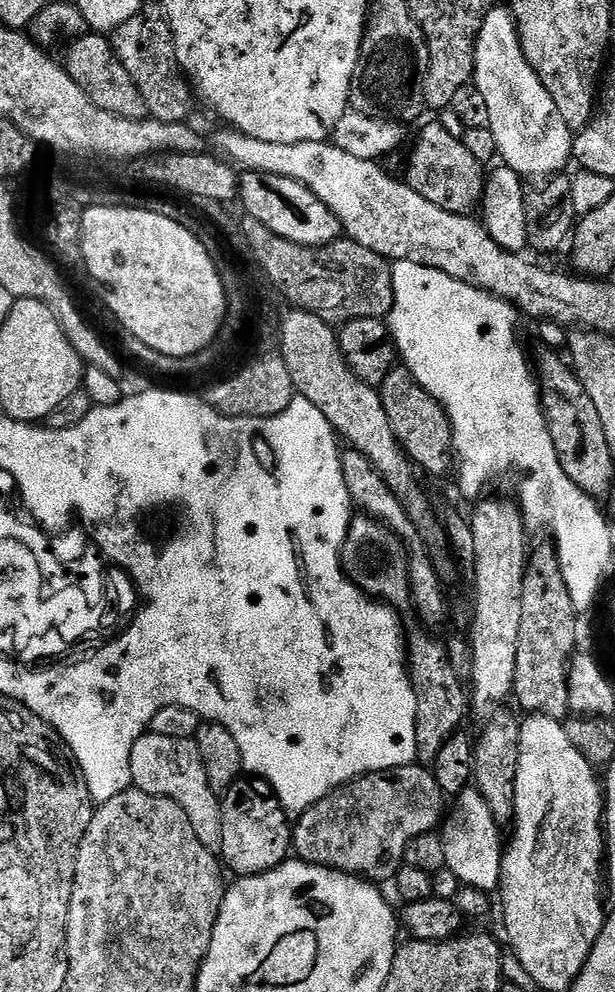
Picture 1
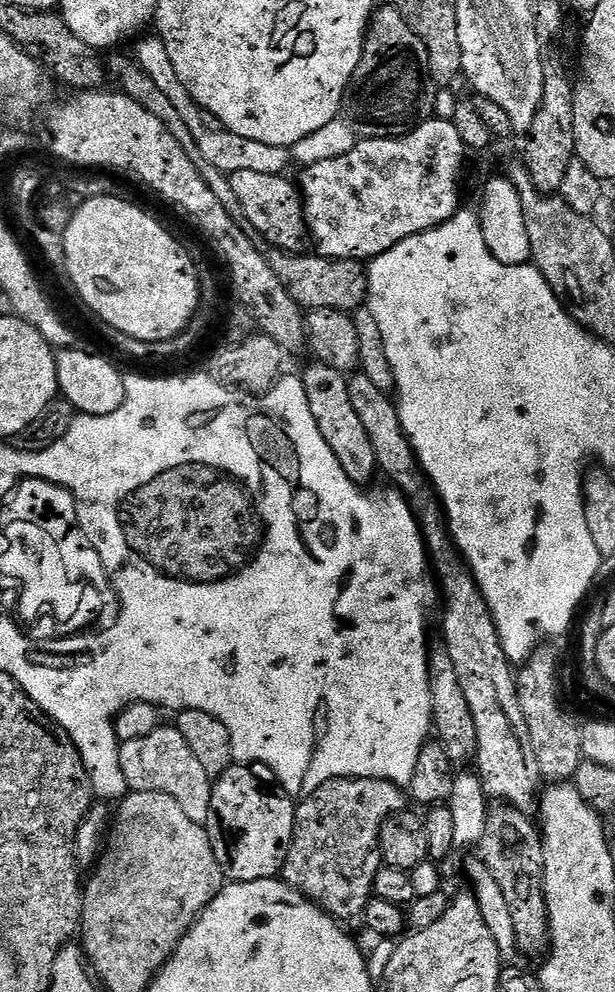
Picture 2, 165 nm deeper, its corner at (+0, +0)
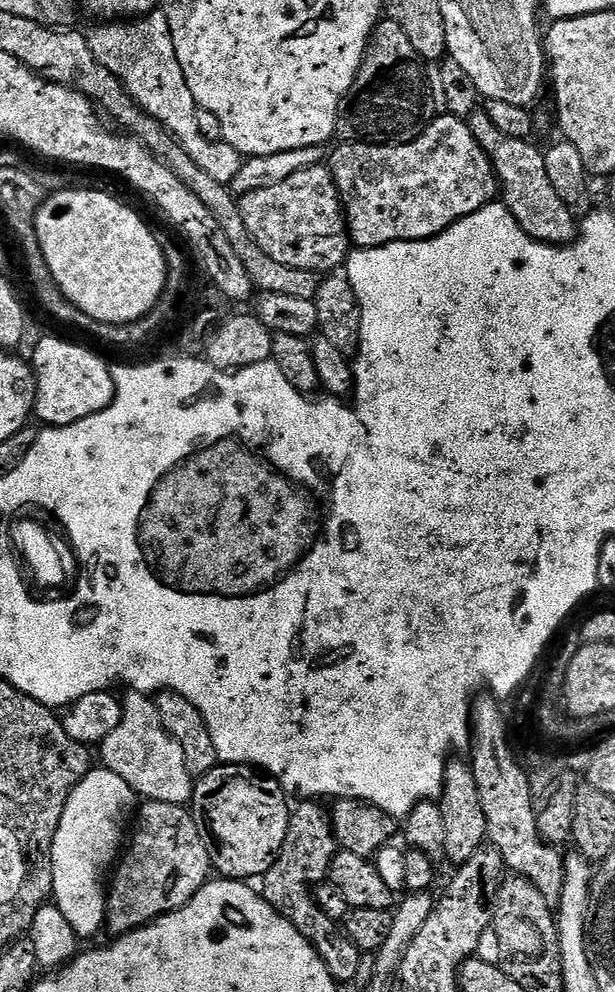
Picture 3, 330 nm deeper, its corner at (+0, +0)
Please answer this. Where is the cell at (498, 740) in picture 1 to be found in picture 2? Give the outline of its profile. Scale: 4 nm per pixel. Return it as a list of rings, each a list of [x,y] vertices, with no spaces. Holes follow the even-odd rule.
[[[511,806],[493,807],[488,813],[486,834],[478,845],[478,856],[494,874],[498,886],[502,886],[502,894],[510,905],[517,953],[521,957],[543,957],[549,951],[550,937],[544,893],[544,838],[541,829],[527,812]]]

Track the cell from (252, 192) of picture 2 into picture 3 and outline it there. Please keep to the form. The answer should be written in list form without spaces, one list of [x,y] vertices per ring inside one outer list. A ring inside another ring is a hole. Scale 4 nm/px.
[[[318,164],[308,169],[300,169],[285,181],[241,195],[238,201],[243,221],[246,222],[254,242],[270,258],[282,262],[282,266],[317,274],[332,274],[345,267],[350,255],[348,217],[344,214],[344,201],[340,198],[340,188],[336,185],[336,179],[332,177],[331,167]]]

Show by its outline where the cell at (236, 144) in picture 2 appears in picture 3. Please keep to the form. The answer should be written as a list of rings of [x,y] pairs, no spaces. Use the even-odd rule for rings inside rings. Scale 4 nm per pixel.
[[[153,10],[147,16],[129,19],[127,22],[104,22],[93,32],[87,33],[90,50],[93,51],[94,58],[101,63],[111,74],[117,76],[124,84],[124,90],[132,96],[132,99],[140,105],[149,115],[157,119],[162,126],[168,128],[169,132],[176,137],[186,153],[206,172],[210,174],[215,181],[224,185],[231,185],[232,179],[238,174],[240,167],[243,166],[245,157],[241,156],[240,151],[234,146],[223,142],[211,140],[210,137],[204,136],[200,129],[200,124],[196,121],[196,112],[198,105],[194,94],[186,86],[186,78],[182,74],[182,66],[178,66],[178,58],[174,50],[174,38],[168,25],[168,19],[164,16],[163,11]]]

